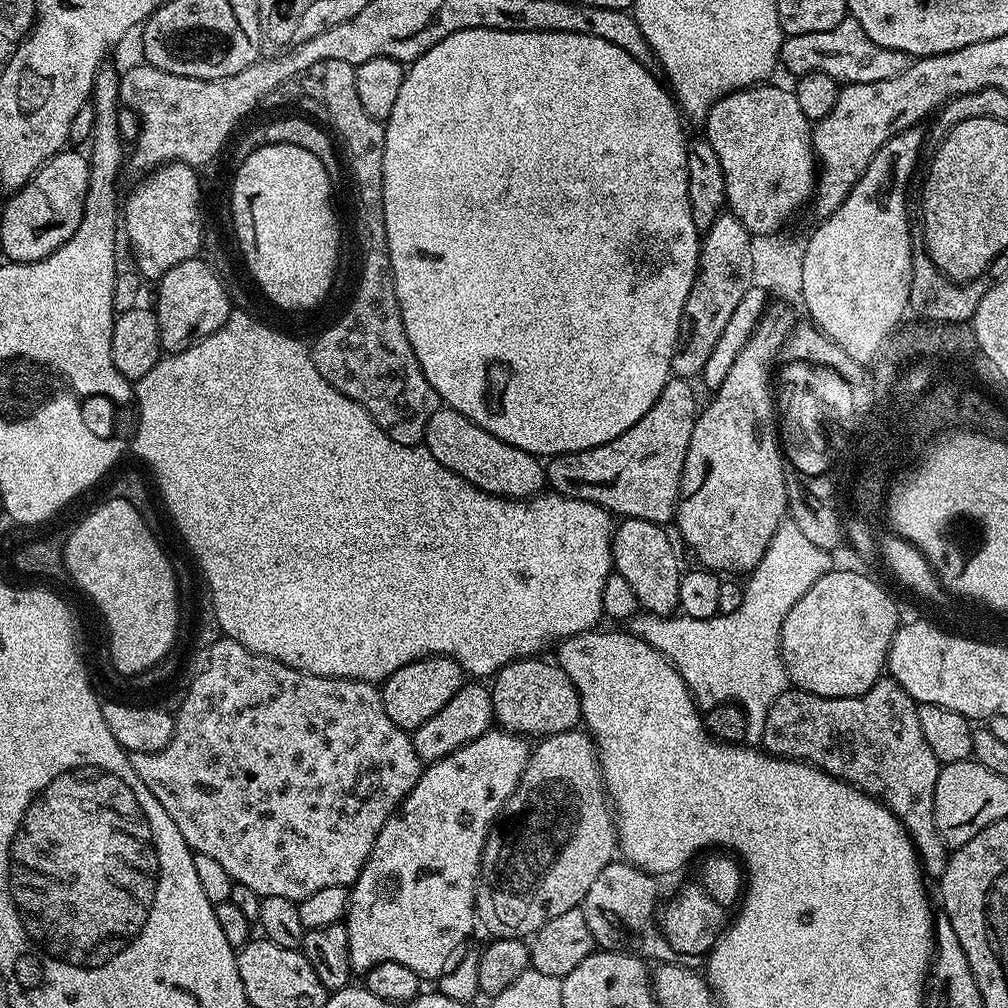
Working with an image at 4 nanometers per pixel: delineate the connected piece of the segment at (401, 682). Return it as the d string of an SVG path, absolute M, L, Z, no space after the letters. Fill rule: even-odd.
M426 656L422 660L415 660L402 670L394 670L387 680L383 681L380 688L380 697L384 712L394 722L394 726L405 730L415 730L422 726L422 722L427 722L431 716L438 714L454 694L466 682L464 668L454 658L449 656Z

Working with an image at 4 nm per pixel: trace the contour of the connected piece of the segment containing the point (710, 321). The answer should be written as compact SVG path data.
M721 214L703 233L700 246L700 265L696 267L694 286L690 286L690 298L680 323L680 343L672 359L672 376L676 378L696 378L703 373L710 350L718 343L730 314L738 310L742 294L753 287L751 246L754 237L746 230L738 217Z

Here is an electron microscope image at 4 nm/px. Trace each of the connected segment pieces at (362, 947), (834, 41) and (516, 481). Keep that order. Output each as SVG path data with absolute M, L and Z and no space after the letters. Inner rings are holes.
M490 730L486 734L474 738L474 742L454 750L454 754L450 754L441 760L431 761L421 771L418 782L412 787L410 794L382 826L382 830L370 850L370 858L366 858L366 866L362 866L355 884L351 885L348 893L346 923L350 934L350 962L352 963L353 973L367 974L374 966L378 966L382 962L402 962L402 966L410 966L410 970L414 970L414 974L418 974L425 981L436 982L445 972L452 972L454 966L458 966L458 962L462 962L462 958L469 951L468 939L471 938L472 931L478 928L476 881L480 878L480 855L490 835L488 824L493 823L492 825L495 825L501 819L504 803L510 798L510 794L514 794L514 790L528 765L529 755L530 744L525 737L518 736L515 732Z
M845 18L834 26L834 30L818 30L818 34L802 34L801 36L785 36L784 44L780 47L780 64L788 72L793 72L793 77L799 78L808 72L825 72L830 74L841 85L845 84L865 84L866 82L886 82L886 78L898 78L902 70L906 70L910 63L910 58L898 50L890 50L886 46L878 46L858 26L858 22L851 18Z
M447 406L437 408L430 422L426 422L422 444L434 454L434 458L438 458L438 462L442 462L442 466L446 466L446 470L454 470L454 474L478 486L478 490L513 500L526 500L545 491L546 468L537 457L526 450L518 450L518 446L502 442Z

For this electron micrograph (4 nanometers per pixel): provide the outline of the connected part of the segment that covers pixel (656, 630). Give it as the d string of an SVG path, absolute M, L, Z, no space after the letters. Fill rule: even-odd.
M785 519L774 538L770 538L766 554L762 554L758 566L747 577L742 606L734 614L690 618L683 614L655 616L641 610L627 621L627 631L654 646L674 665L678 674L682 674L682 682L692 691L697 708L707 710L719 704L739 704L748 723L744 740L749 745L759 745L764 739L770 706L790 687L788 671L780 656L782 622L794 610L794 602L830 571L831 558L830 552L814 546L794 521Z

